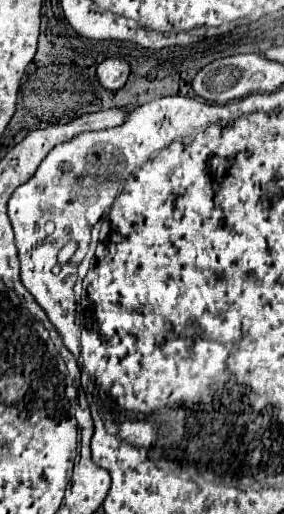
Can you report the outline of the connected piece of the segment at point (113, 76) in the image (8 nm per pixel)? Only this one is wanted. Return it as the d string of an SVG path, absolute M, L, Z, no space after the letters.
M107 58L105 62L101 62L101 64L97 66L99 84L101 84L105 90L117 92L119 88L125 86L127 76L129 76L129 64L127 64L125 60Z

